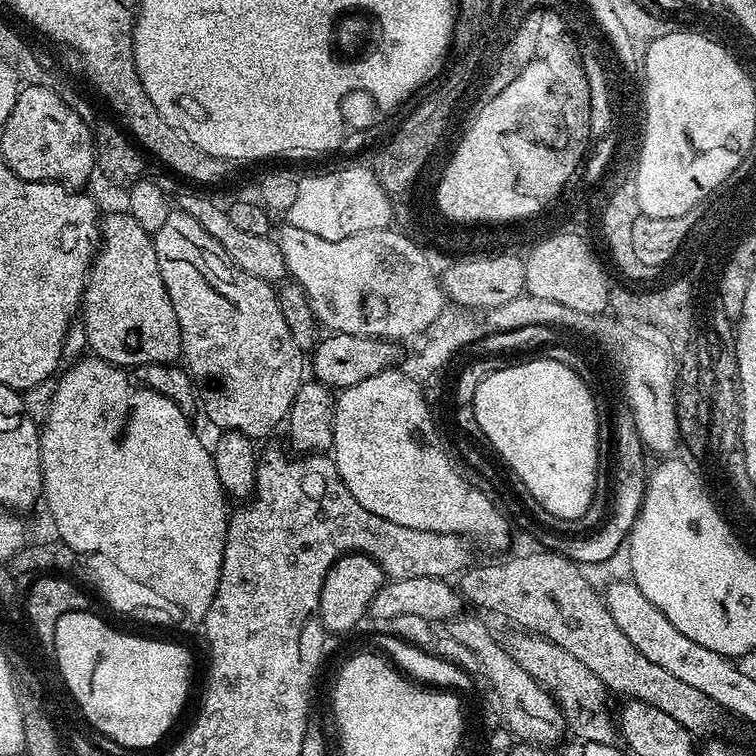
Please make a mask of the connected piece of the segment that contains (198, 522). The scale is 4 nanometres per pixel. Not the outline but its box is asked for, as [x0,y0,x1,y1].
[40,355,230,616]

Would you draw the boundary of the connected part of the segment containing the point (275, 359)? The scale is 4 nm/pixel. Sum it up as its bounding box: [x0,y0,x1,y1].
[154,210,306,438]

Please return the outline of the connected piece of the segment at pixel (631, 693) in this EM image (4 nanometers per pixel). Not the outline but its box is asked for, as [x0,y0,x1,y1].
[458,551,722,734]

